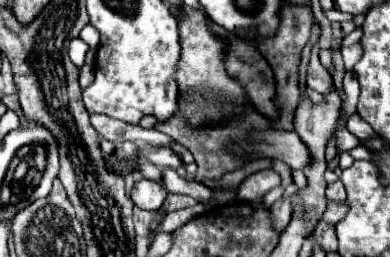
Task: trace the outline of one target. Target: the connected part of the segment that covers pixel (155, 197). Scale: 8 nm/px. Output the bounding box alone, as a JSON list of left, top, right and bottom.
[132,178,166,210]

